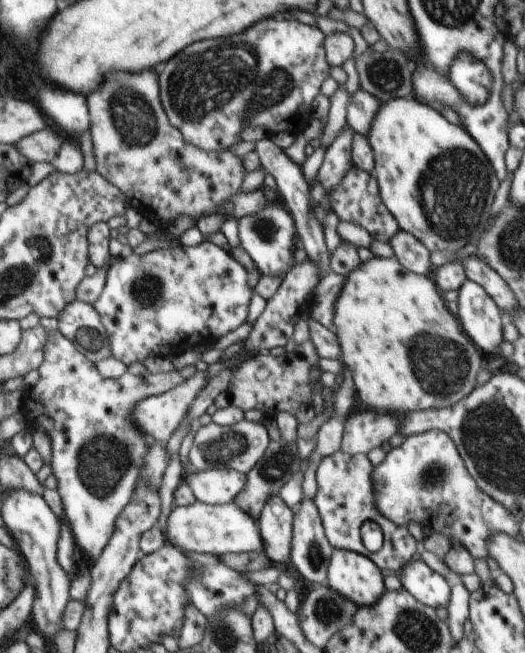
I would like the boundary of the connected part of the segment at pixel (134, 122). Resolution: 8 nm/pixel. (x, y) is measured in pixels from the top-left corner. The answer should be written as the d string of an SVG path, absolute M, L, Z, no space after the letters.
M114 72L114 76L110 76L110 84L106 84L102 92L88 96L97 171L117 185L128 196L130 204L144 206L146 214L172 214L172 222L176 216L191 216L198 220L215 214L240 192L244 176L248 173L243 160L229 149L208 152L187 142L182 132L171 124L169 115L164 114L160 97L154 72Z

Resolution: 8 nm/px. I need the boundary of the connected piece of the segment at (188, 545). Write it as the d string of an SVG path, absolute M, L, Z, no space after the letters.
M196 501L186 506L174 506L167 518L166 543L186 552L210 552L210 554L263 552L263 540L256 528L256 519L240 510L236 503L209 505Z

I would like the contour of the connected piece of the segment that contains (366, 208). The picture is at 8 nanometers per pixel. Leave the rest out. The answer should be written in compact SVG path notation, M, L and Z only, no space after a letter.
M352 167L352 170L345 175L342 182L334 188L330 195L332 209L341 221L348 221L359 224L365 228L372 240L389 242L401 228L396 222L394 215L386 208L379 193L379 184L374 174Z

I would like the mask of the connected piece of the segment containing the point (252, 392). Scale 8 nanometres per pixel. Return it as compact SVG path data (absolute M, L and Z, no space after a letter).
M310 339L297 345L295 351L286 351L285 355L279 357L274 357L271 353L258 353L238 365L230 386L222 394L219 394L214 403L218 409L234 405L243 411L251 408L260 410L268 419L274 419L279 412L296 416L302 404L309 402L312 405L310 368L317 366L322 373L318 365L319 360L320 356Z

